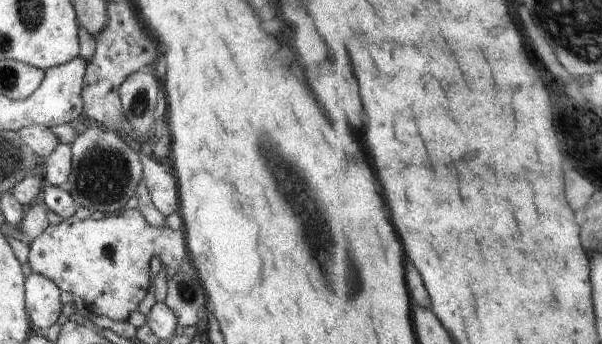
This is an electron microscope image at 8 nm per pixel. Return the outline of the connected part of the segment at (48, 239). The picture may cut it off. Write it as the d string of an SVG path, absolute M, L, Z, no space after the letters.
M127 208L119 216L95 216L85 221L77 216L64 219L58 225L45 228L43 234L24 248L24 255L32 272L47 276L61 291L79 296L90 313L111 320L128 320L131 312L139 309L150 289L149 272L153 256L167 270L167 279L183 269L189 259L183 231L153 227L138 209Z

